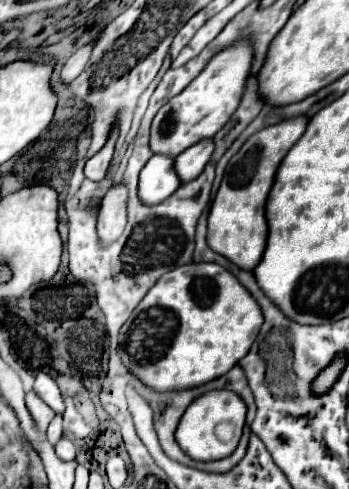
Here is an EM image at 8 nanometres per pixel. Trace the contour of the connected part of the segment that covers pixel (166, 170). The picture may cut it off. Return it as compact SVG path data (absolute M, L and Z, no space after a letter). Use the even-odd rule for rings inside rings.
M152 156L140 172L138 194L144 204L160 204L164 198L176 192L182 182L174 170L174 158Z

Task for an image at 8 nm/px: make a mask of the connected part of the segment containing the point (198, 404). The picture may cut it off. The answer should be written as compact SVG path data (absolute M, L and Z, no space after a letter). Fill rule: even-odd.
M210 390L198 396L190 408L184 412L180 426L176 430L176 440L180 448L192 456L194 460L218 460L226 458L238 446L242 436L242 428L246 422L246 404L244 400L232 390ZM216 436L234 436L230 442L220 442Z

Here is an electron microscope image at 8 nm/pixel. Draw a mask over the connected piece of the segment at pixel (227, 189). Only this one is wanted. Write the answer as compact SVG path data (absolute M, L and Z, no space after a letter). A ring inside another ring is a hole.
M306 116L294 120L282 120L282 124L272 124L250 136L242 148L230 158L222 184L216 192L216 198L208 216L208 244L218 254L226 256L230 262L238 264L244 270L258 266L268 238L266 222L266 198L274 184L276 170L288 150L300 140L308 126Z

